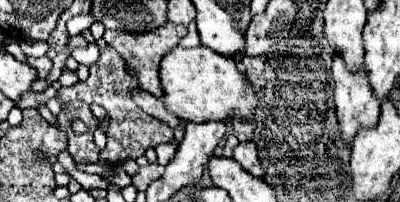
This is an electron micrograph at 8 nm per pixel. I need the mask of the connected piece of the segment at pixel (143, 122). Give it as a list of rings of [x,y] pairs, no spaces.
[[[106,47],[100,51],[100,59],[96,61],[96,65],[90,67],[90,77],[86,81],[79,81],[77,74],[66,68],[58,81],[63,87],[72,86],[70,101],[86,101],[88,105],[96,103],[108,111],[112,125],[108,127],[108,143],[100,151],[98,165],[102,167],[118,167],[126,159],[138,159],[140,155],[144,155],[148,147],[158,143],[168,143],[174,139],[174,133],[166,123],[150,117],[132,101],[132,91],[138,89],[136,77],[126,69],[124,59],[112,47]]]

